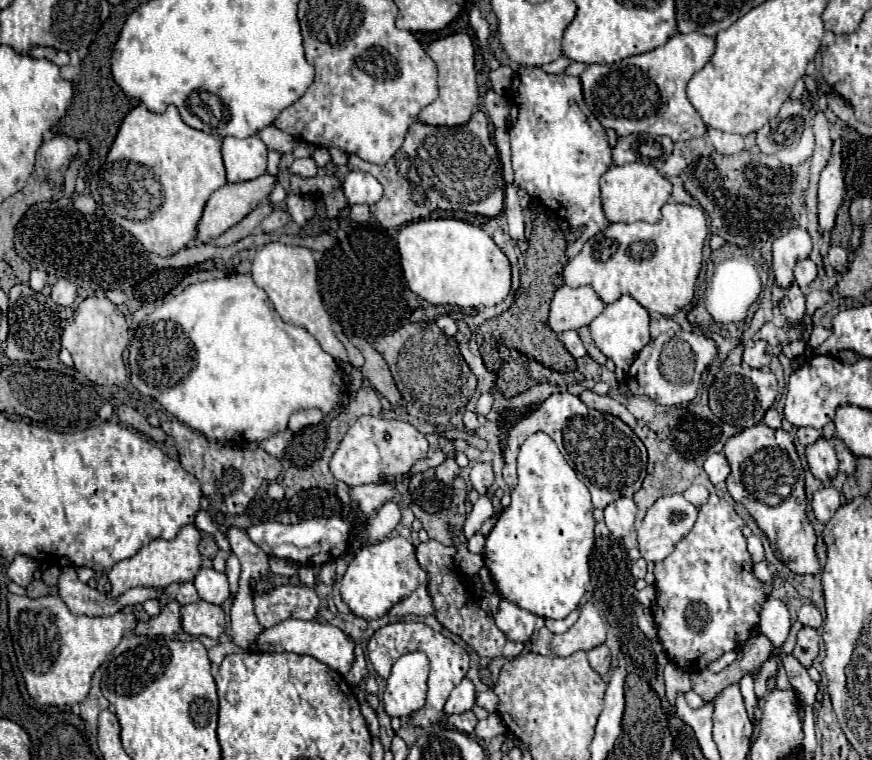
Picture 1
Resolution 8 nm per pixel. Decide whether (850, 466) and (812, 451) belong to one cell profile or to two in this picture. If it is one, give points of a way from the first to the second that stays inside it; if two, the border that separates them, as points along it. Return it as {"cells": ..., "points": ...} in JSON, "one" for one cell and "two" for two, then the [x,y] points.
{"cells":"two","points":[[834,443],[836,455],[839,461],[839,471]]}

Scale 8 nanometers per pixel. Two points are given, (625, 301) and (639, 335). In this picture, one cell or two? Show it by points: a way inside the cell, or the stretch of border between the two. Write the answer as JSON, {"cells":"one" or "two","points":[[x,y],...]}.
{"cells":"one","points":[[629,319]]}

